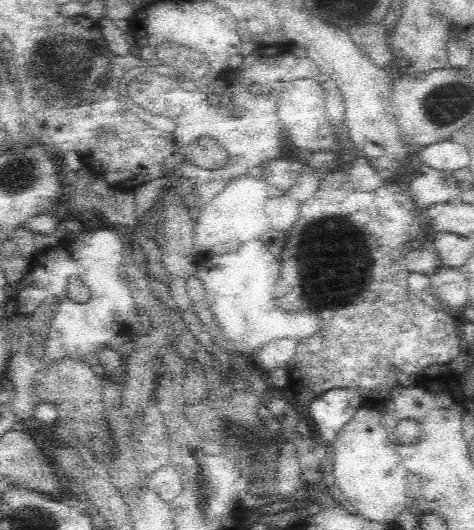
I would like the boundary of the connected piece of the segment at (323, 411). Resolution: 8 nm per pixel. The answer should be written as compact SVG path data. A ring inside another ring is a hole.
M347 388L332 389L316 396L308 407L315 435L324 441L334 441L340 429L354 417L360 403L360 395Z

